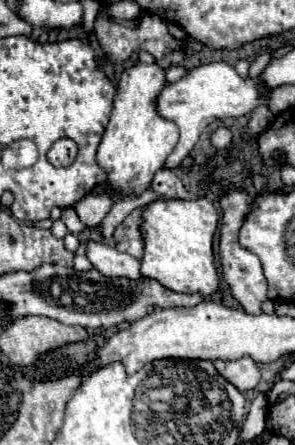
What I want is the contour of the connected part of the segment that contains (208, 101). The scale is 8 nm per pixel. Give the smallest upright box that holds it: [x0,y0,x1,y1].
[157,62,271,166]

